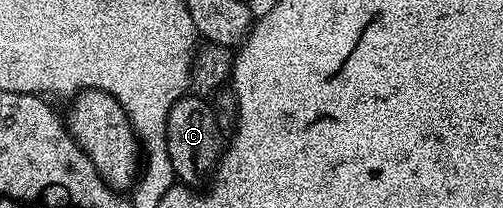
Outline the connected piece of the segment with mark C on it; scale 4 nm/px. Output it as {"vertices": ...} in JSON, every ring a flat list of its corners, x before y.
{"vertices":[[186,93,170,109,170,117,166,121,166,145,168,146,168,156,170,157,173,176,181,184,193,189,199,188,215,172,216,164,219,163,222,154,220,123,216,120,216,115,212,112,212,107,208,103,211,102,207,98]]}

